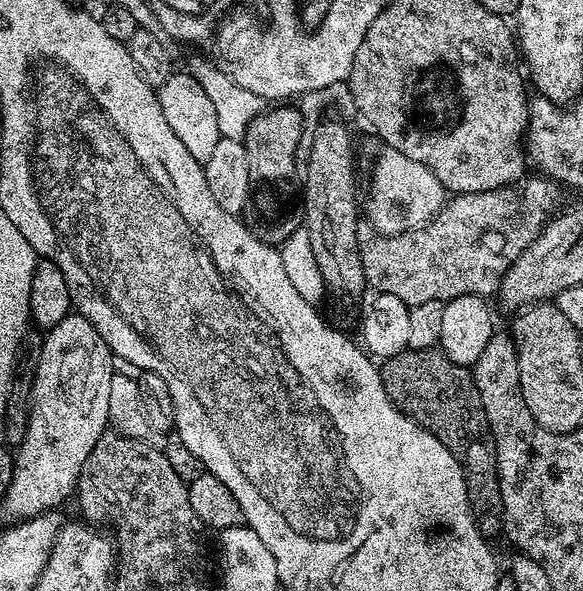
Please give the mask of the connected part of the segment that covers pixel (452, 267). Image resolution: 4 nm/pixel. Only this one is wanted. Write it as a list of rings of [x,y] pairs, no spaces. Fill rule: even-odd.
[[[527,178],[521,186],[498,188],[493,192],[461,192],[452,195],[425,227],[396,236],[385,236],[382,232],[376,232],[370,224],[360,223],[357,242],[368,285],[372,289],[375,287],[376,293],[391,294],[410,306],[438,300],[446,302],[461,295],[494,297],[511,262],[538,238],[544,224],[552,219],[553,213],[560,207],[560,185],[549,178],[539,179],[543,180]]]

